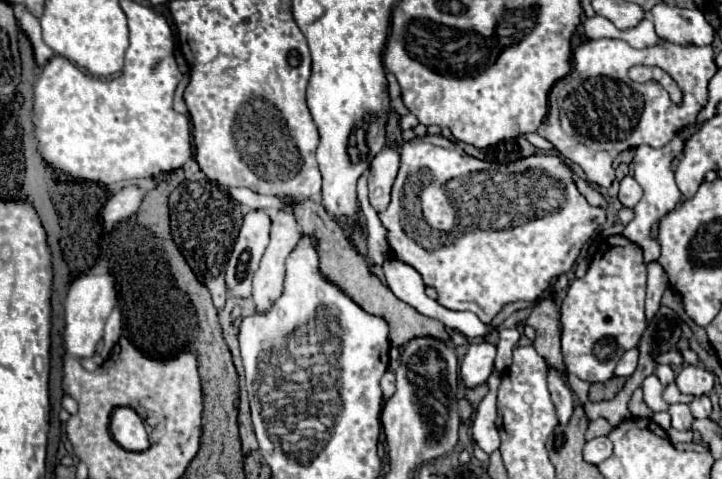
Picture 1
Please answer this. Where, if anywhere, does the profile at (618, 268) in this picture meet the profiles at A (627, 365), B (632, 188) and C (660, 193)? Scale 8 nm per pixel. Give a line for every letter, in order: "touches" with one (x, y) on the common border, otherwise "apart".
A: touches (622, 356)
B: apart
C: touches (638, 246)

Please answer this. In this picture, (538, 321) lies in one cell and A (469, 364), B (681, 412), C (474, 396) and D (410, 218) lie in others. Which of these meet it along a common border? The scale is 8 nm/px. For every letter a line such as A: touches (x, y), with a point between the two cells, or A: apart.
A: apart
B: apart
C: apart
D: touches (541, 296)

